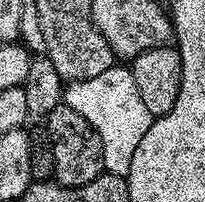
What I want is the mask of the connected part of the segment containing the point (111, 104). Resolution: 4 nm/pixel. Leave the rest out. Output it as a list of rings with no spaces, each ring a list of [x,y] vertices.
[[[113,63],[102,75],[94,75],[94,79],[71,82],[63,90],[63,104],[74,107],[94,131],[102,139],[104,152],[104,172],[127,178],[130,171],[130,159],[134,159],[134,151],[138,143],[142,143],[142,135],[154,120],[150,111],[146,111],[146,103],[142,103],[142,95],[138,95],[138,83],[134,83],[131,68],[123,64]]]

